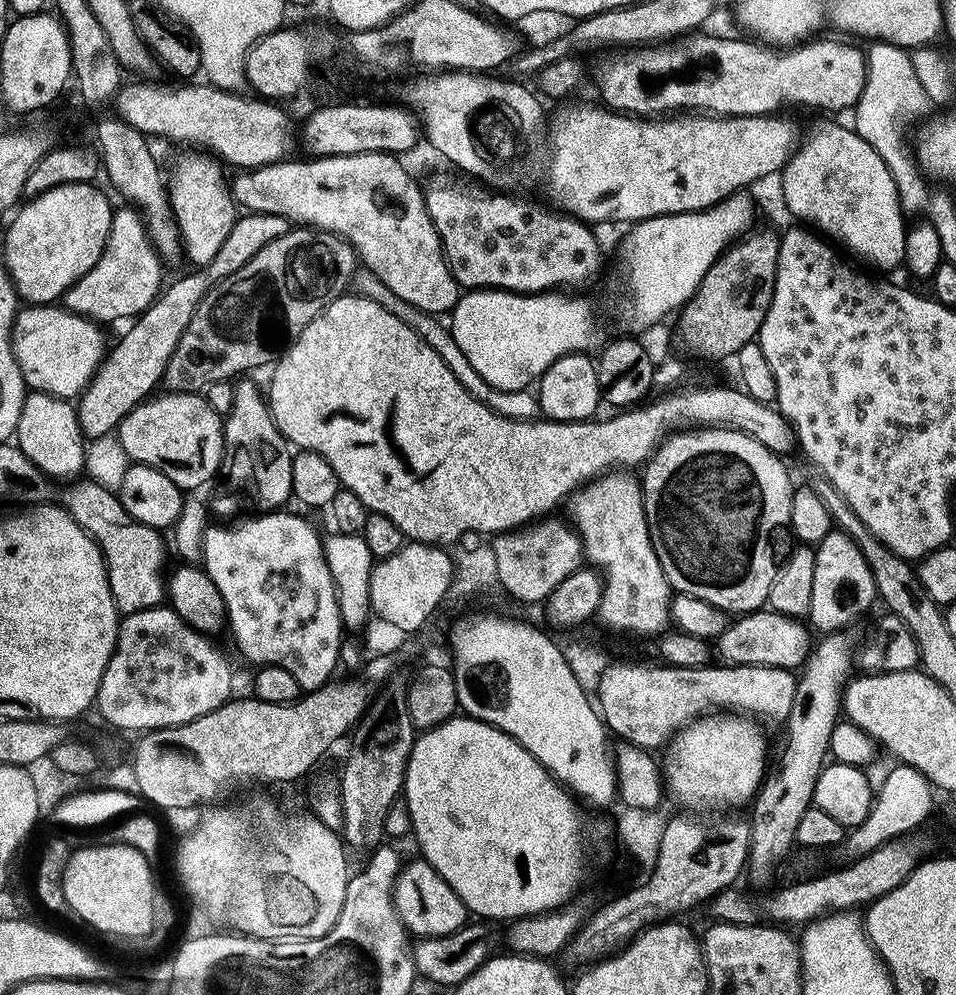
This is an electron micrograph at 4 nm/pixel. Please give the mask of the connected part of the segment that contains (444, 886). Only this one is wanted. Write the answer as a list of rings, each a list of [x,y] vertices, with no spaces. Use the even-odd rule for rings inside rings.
[[[415,858],[401,867],[392,885],[392,904],[396,908],[398,918],[404,924],[413,937],[423,938],[426,936],[445,936],[454,934],[458,929],[463,928],[469,919],[468,908],[454,894],[454,890],[430,866],[427,860]]]

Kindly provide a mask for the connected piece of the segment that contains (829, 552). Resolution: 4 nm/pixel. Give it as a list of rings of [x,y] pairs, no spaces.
[[[833,530],[815,545],[814,594],[810,598],[807,619],[817,633],[827,634],[847,629],[872,603],[877,603],[874,574],[856,545],[855,539],[844,532]]]

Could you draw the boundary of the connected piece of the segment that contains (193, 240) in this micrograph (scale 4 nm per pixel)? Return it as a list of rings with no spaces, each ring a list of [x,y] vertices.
[[[196,150],[185,152],[188,153],[176,160],[176,172],[167,173],[167,194],[183,237],[183,251],[188,260],[193,260],[193,265],[201,266],[210,263],[218,250],[222,249],[223,242],[235,226],[238,205],[231,196],[229,181],[224,181],[225,169],[221,161]]]

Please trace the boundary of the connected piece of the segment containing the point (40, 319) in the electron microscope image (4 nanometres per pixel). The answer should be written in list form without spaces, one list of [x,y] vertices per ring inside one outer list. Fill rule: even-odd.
[[[63,306],[21,307],[12,322],[12,353],[18,362],[25,385],[33,392],[45,392],[59,400],[71,401],[79,397],[91,382],[106,352],[104,340],[96,328],[99,327],[93,321],[77,316]]]

